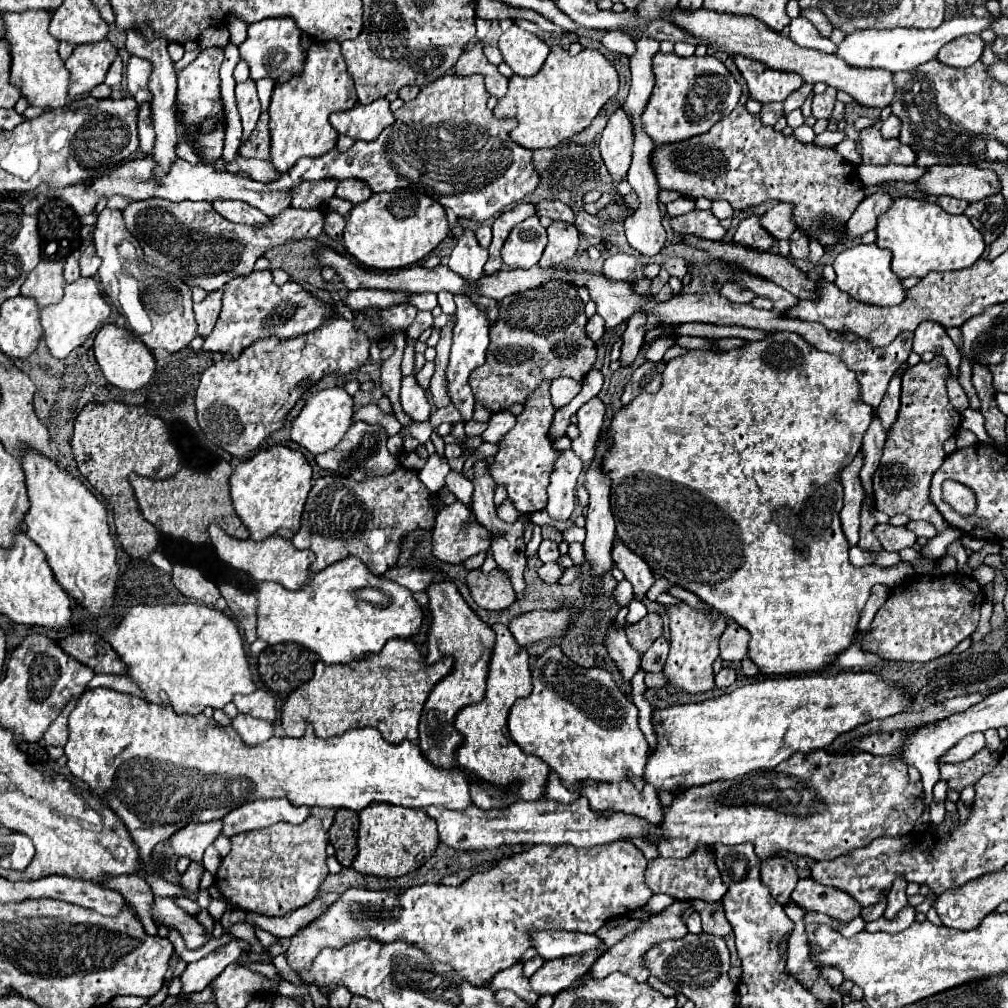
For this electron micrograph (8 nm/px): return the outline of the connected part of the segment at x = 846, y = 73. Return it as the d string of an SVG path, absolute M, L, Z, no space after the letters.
M677 5L669 13L669 21L675 23L677 27L681 27L683 31L687 31L689 35L693 35L695 39L705 41L709 47L715 47L717 51L723 51L723 53L729 53L729 55L745 55L753 61L767 65L769 69L793 71L793 73L801 75L803 81L807 81L807 83L823 81L829 87L843 89L845 93L849 93L861 105L881 109L881 107L893 103L895 85L893 85L893 75L889 71L855 69L855 67L849 67L845 61L841 61L833 53L829 55L829 53L823 53L823 51L817 51L817 49L799 47L789 37L785 37L785 35L769 29L765 23L757 21L757 17L753 17L753 15L729 15L729 13L709 11L705 7L695 9L695 11L687 11L687 9L681 9Z

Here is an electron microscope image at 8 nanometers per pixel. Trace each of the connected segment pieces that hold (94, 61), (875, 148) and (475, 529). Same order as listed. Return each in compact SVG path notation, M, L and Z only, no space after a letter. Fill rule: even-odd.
M107 39L97 43L77 45L73 49L73 55L65 61L71 73L69 97L79 99L83 95L89 95L93 87L101 85L115 57L117 57L117 47L111 45Z
M867 127L859 131L861 145L861 165L913 165L915 153L907 145L901 145L899 139L883 139L879 129Z
M453 503L447 505L439 511L439 515L435 517L435 527L433 527L433 555L445 563L461 563L481 551L487 551L493 543L495 535L491 531L487 531L483 525L479 523L471 523L469 521L469 509L463 503ZM463 523L469 523L469 529L463 529Z

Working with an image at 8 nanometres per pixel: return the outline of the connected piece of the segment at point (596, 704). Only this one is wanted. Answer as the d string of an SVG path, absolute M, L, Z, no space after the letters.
M551 645L545 653L541 653L531 663L531 675L533 675L533 691L529 697L519 699L513 703L507 725L511 739L529 755L541 757L557 775L559 779L569 785L571 789L579 789L577 781L583 779L595 779L599 781L599 787L583 787L579 789L593 809L601 809L605 813L623 811L645 817L649 823L655 823L663 817L661 803L657 797L657 791L649 787L647 795L637 791L633 783L627 779L627 775L643 775L643 767L649 755L649 745L645 741L645 735L639 729L637 723L637 707L633 701L617 687L611 673L601 667L585 669L573 663L557 645Z

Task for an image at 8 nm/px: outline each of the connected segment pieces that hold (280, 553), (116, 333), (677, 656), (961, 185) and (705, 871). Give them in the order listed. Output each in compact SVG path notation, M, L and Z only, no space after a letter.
M209 525L209 539L211 545L215 547L217 557L225 565L241 569L255 577L257 581L277 581L287 589L299 589L301 585L305 585L305 581L309 581L309 565L313 563L313 551L295 549L289 539L283 539L279 535L271 535L261 543L251 539L235 539L221 531L217 525Z
M113 323L103 325L95 337L95 359L105 375L105 379L125 391L137 391L141 387L145 387L151 379L151 375L155 373L155 357L149 349L145 349L143 341L137 341L137 337L133 337L133 333L129 333L123 327L117 327Z
M681 603L679 607L669 607L671 619L671 639L669 639L669 655L663 667L663 675L667 677L667 685L685 693L703 693L715 687L713 679L713 661L719 657L719 637L725 631L725 621L709 621L701 611L687 607Z
M933 165L915 181L925 195L949 195L965 201L979 201L999 193L997 175L973 165Z
M697 847L685 859L651 859L645 869L645 883L653 893L665 893L679 901L721 901L725 895L725 883L721 881L719 869L715 865L715 851L709 847Z

